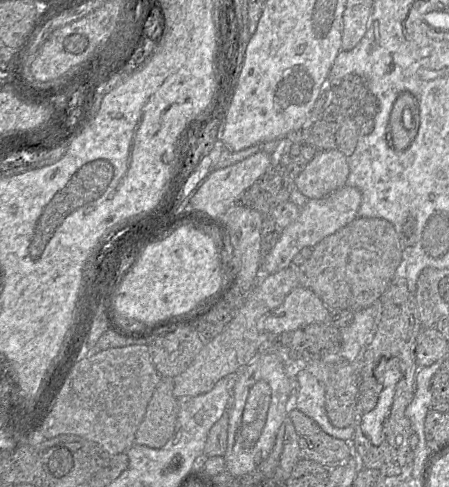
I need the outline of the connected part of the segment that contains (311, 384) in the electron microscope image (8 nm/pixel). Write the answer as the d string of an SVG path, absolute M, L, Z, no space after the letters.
M306 367L298 373L296 379L298 382L296 408L312 418L329 435L351 442L354 436L353 425L338 428L331 423L327 415L324 384Z

